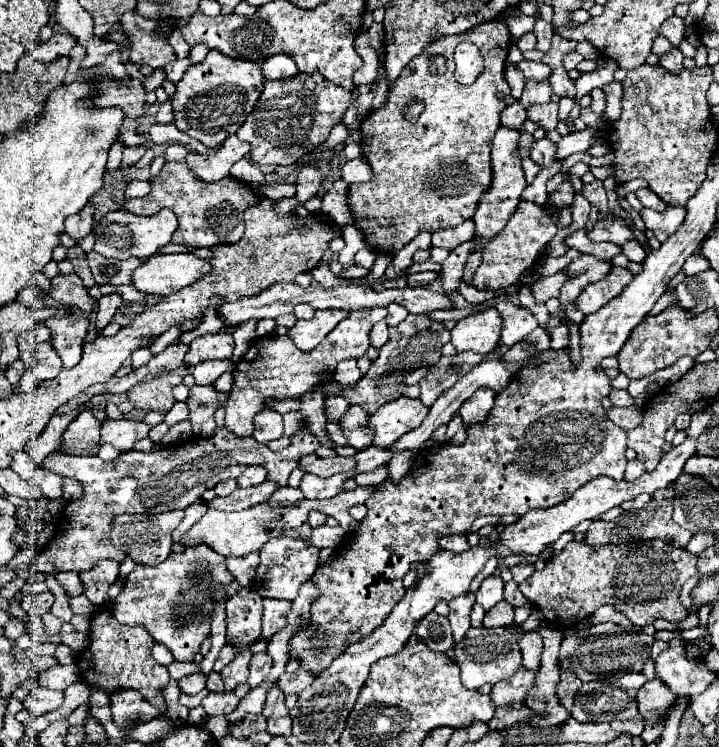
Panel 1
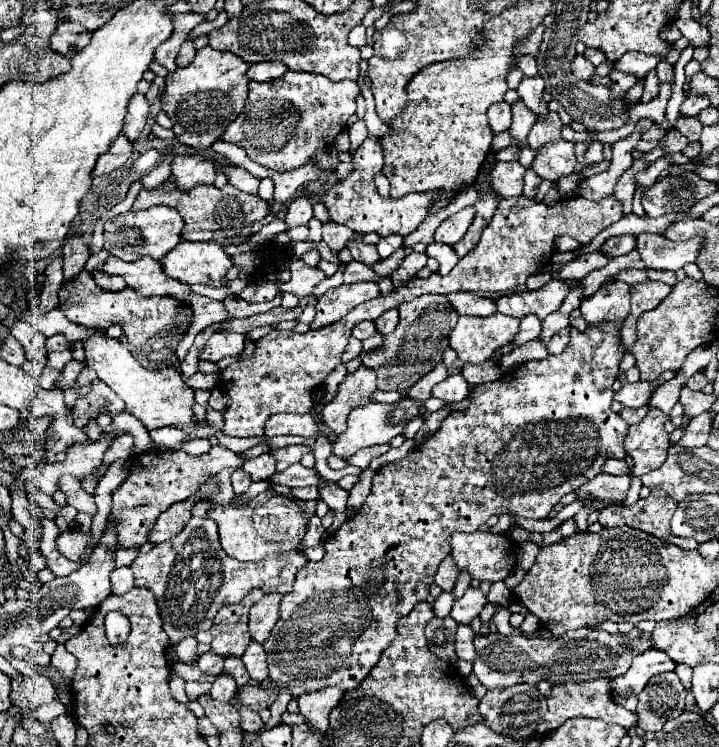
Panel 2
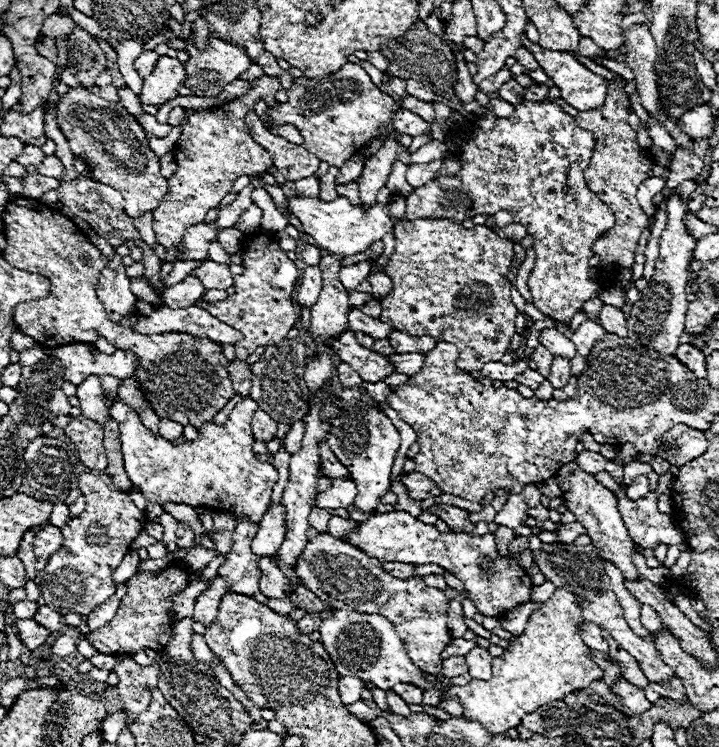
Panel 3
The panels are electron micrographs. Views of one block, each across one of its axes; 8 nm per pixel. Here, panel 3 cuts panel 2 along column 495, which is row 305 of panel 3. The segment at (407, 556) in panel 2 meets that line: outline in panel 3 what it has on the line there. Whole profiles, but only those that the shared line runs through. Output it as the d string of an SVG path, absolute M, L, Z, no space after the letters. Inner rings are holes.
M430 218L402 220L394 226L393 234L396 250L384 266L384 272L392 280L392 292L380 300L380 320L396 330L406 330L408 334L428 334L436 338L436 342L456 344L460 348L456 364L466 372L478 372L486 362L498 362L508 352L510 340L516 334L514 318L518 316L518 310L512 304L510 280L506 278L514 262L512 242L498 238L482 224L468 230L450 220Z

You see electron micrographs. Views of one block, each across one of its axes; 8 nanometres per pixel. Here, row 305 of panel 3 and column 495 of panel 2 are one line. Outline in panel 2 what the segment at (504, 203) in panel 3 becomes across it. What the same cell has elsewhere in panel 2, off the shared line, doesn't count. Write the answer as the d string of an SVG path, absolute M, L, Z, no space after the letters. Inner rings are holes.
M472 532L472 534L456 534L450 540L452 546L452 556L462 572L468 572L474 580L480 582L498 582L504 580L516 564L516 552L514 552L514 542L504 536L504 534L492 534L492 532Z

